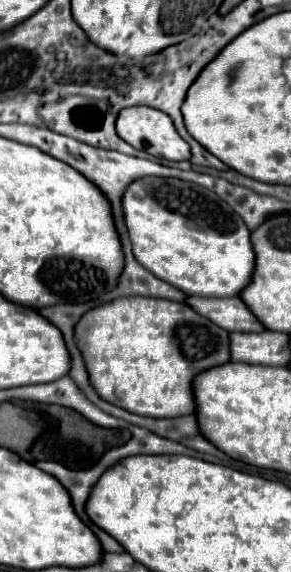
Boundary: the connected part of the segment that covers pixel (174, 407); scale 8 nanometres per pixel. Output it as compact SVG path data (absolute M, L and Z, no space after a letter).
M120 297L88 311L76 325L78 347L96 393L130 413L172 419L196 413L194 377L230 363L230 333L198 315L190 305Z

